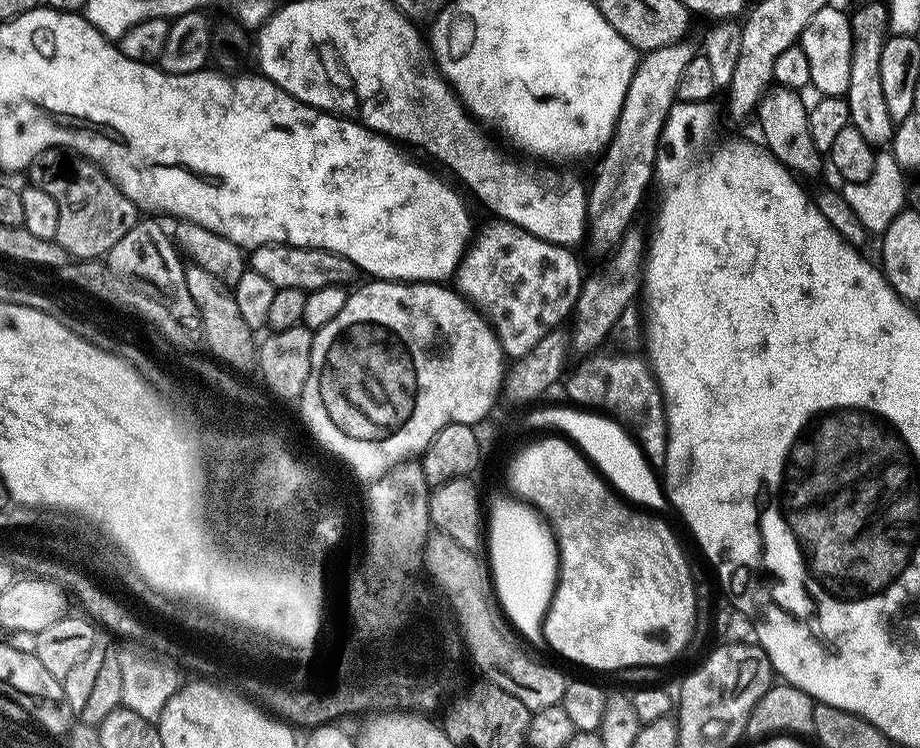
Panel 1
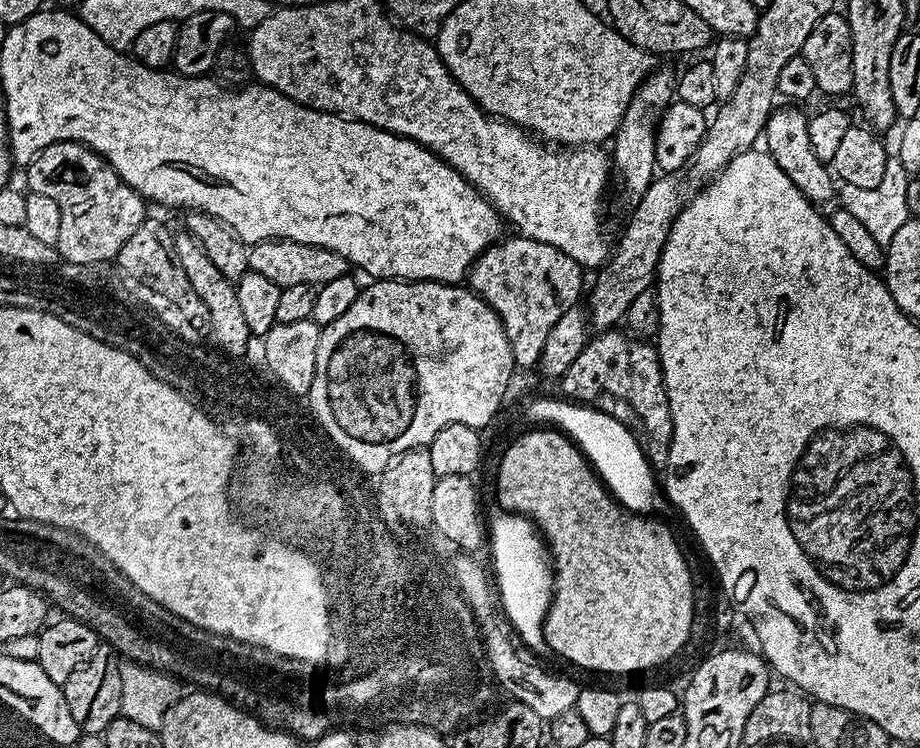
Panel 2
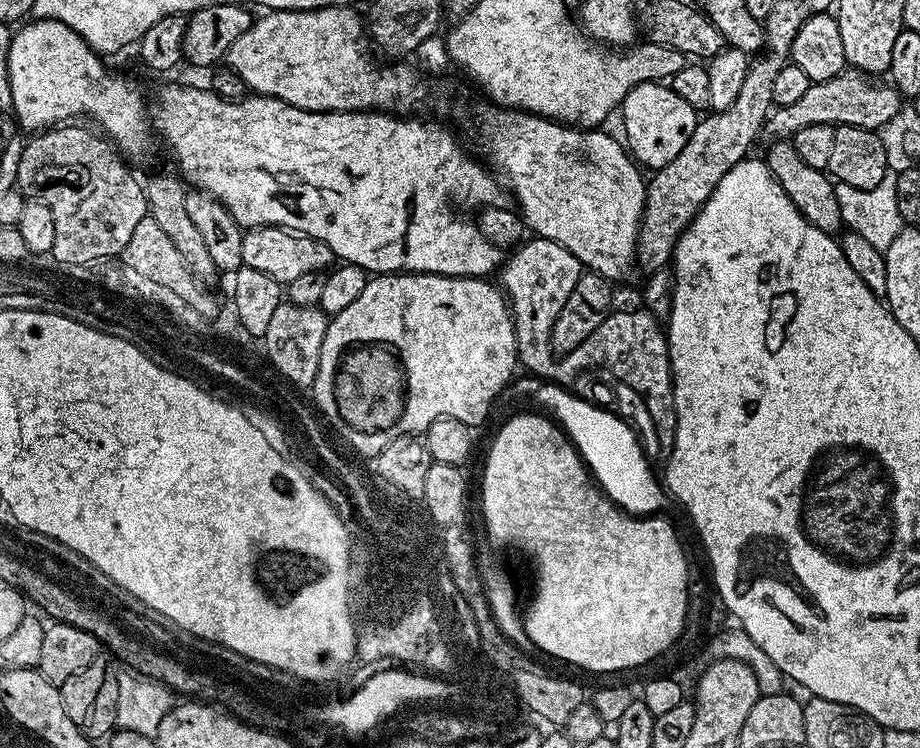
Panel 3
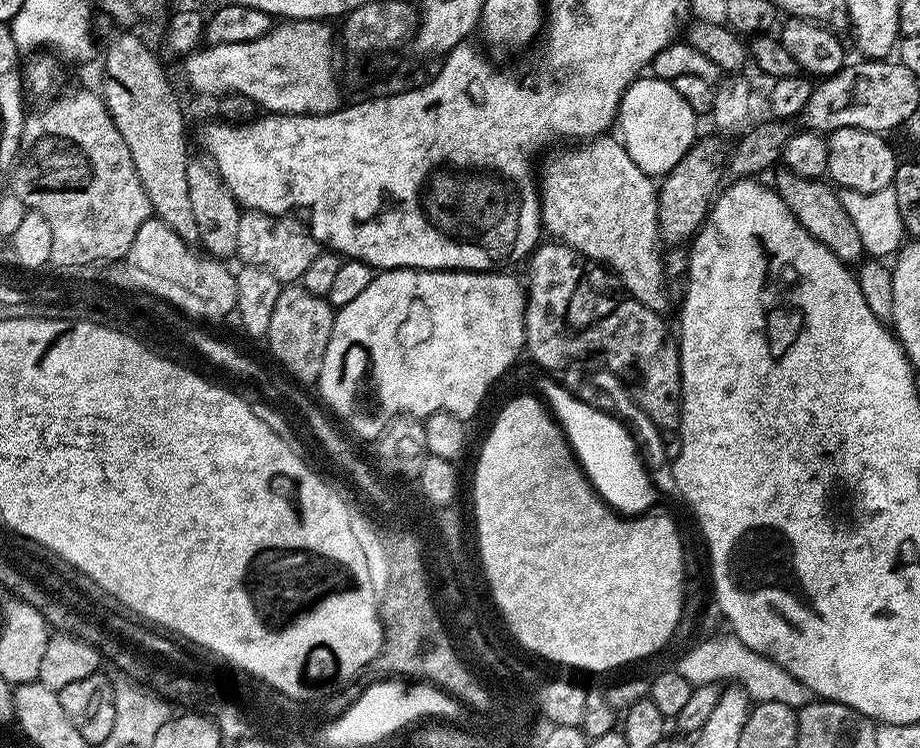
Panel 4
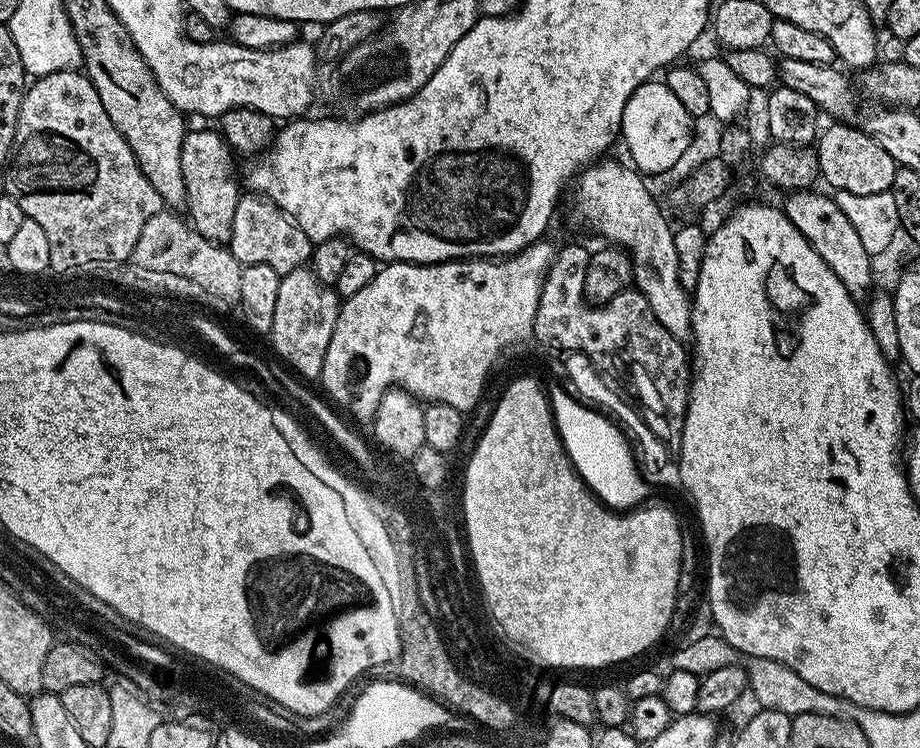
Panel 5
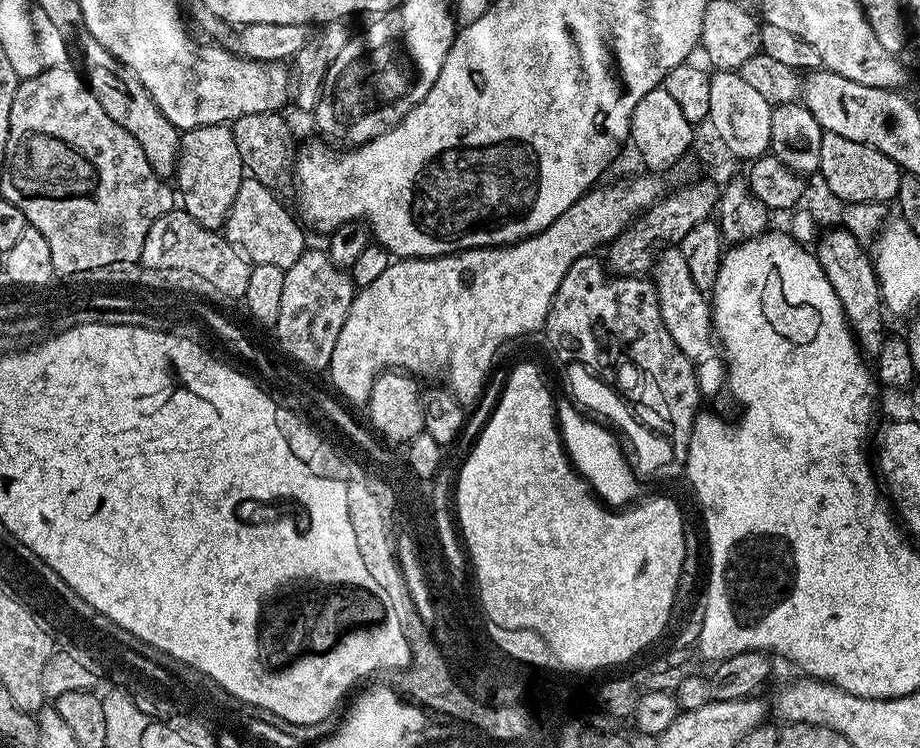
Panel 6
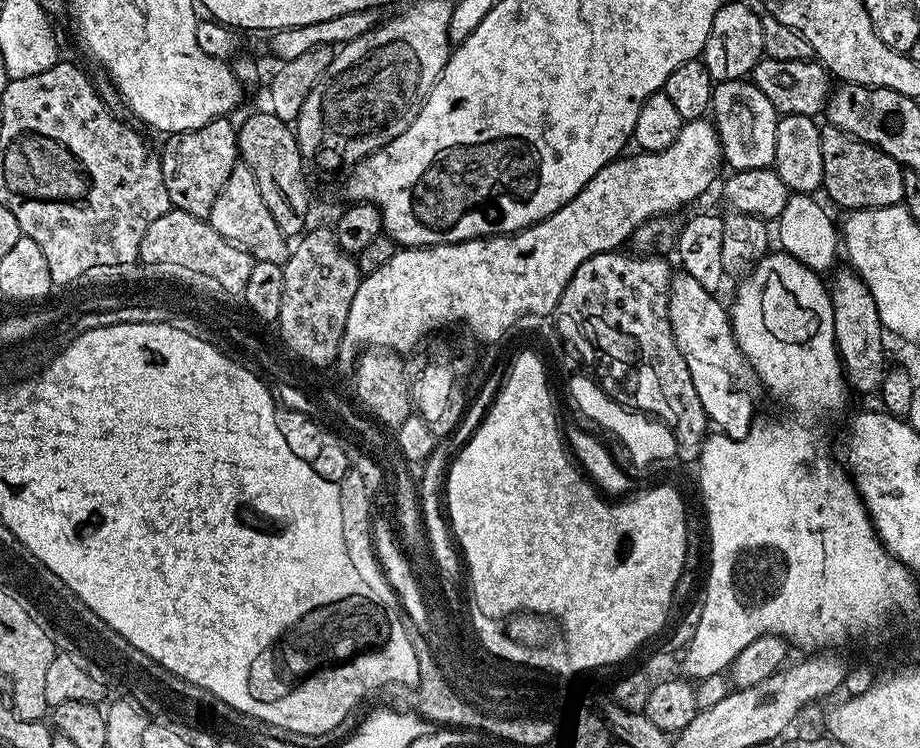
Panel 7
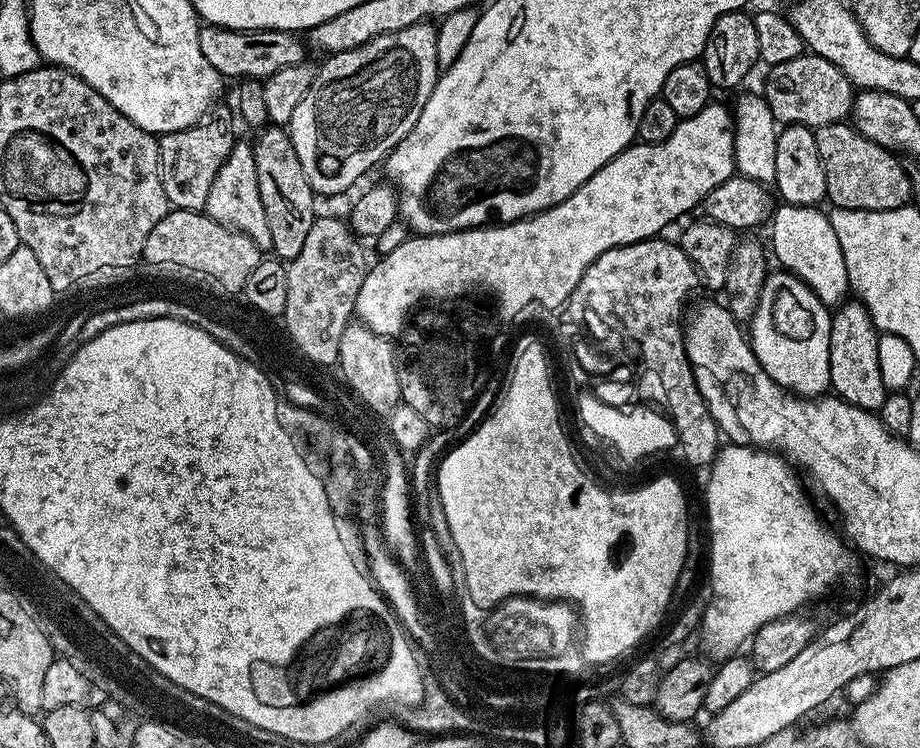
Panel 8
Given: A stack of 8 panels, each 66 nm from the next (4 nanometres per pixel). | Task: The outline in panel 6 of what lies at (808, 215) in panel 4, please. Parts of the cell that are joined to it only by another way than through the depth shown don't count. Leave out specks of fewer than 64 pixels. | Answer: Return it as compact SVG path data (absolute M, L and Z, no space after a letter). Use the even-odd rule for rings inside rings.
M836 226L836 228L830 229L829 232L821 231L815 241L815 246L815 263L820 265L821 272L828 279L828 285L834 286L834 294L838 294L838 302L842 302L842 310L845 318L848 319L848 327L851 328L853 336L856 337L860 351L869 357L877 357L886 337L884 332L880 333L884 328L886 309L884 300L880 297L880 283L876 281L876 270L873 261L869 258L869 255L867 258L864 254L866 252L865 245L857 241L854 234L848 232L843 226Z

